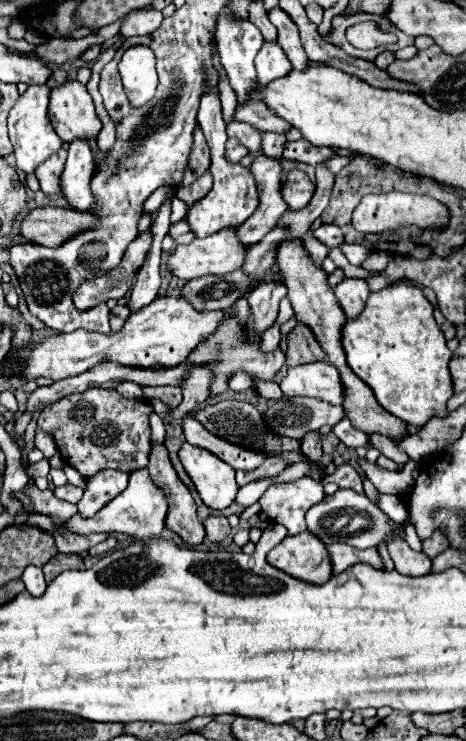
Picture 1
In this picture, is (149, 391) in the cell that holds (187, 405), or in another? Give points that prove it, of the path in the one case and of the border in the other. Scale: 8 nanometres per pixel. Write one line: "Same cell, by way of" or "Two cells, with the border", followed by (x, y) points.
Two cells, with the border (148, 400), (156, 398), (163, 404), (176, 408), (183, 401), (180, 386)

